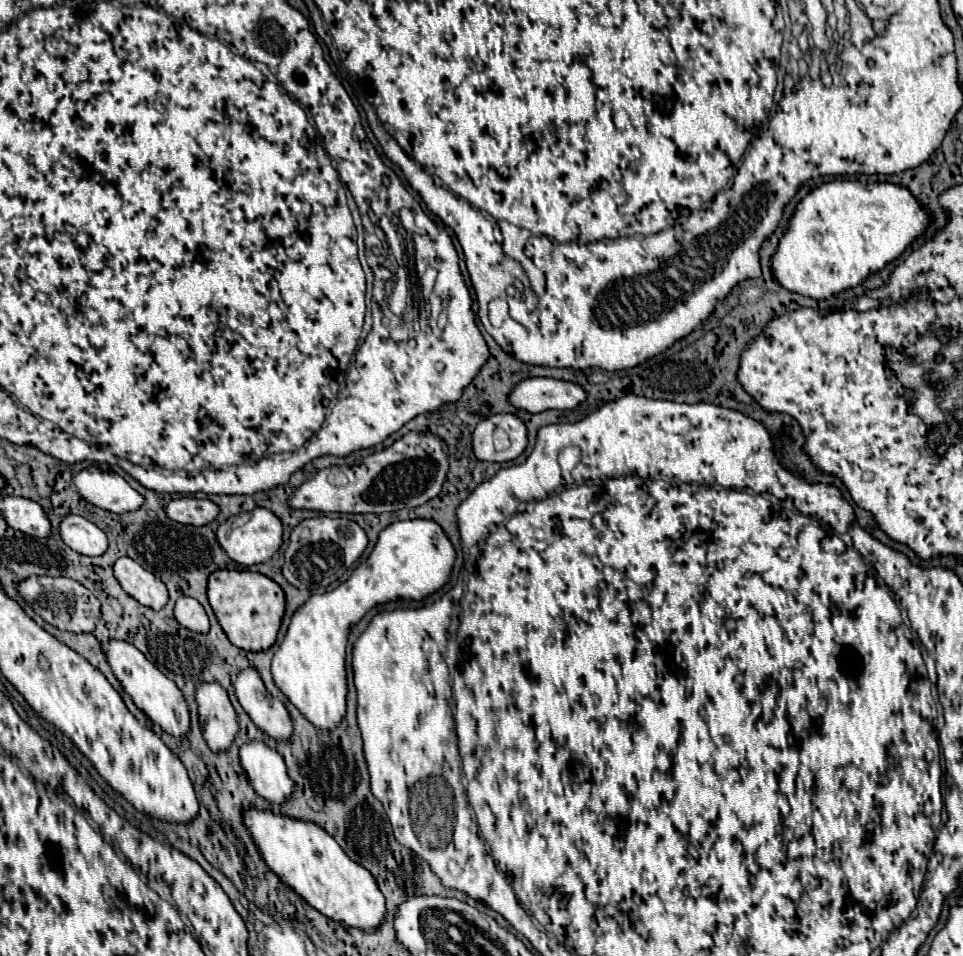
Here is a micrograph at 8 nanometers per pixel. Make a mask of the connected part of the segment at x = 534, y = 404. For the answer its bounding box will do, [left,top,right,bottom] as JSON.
[510,378,586,412]

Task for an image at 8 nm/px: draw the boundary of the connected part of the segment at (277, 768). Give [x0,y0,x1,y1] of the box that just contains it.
[240,742,292,804]

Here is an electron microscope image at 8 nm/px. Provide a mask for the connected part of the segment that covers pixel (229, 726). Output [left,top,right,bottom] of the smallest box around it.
[196,682,240,750]

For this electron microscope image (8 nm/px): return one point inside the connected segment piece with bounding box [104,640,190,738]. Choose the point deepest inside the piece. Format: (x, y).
(156, 695)

